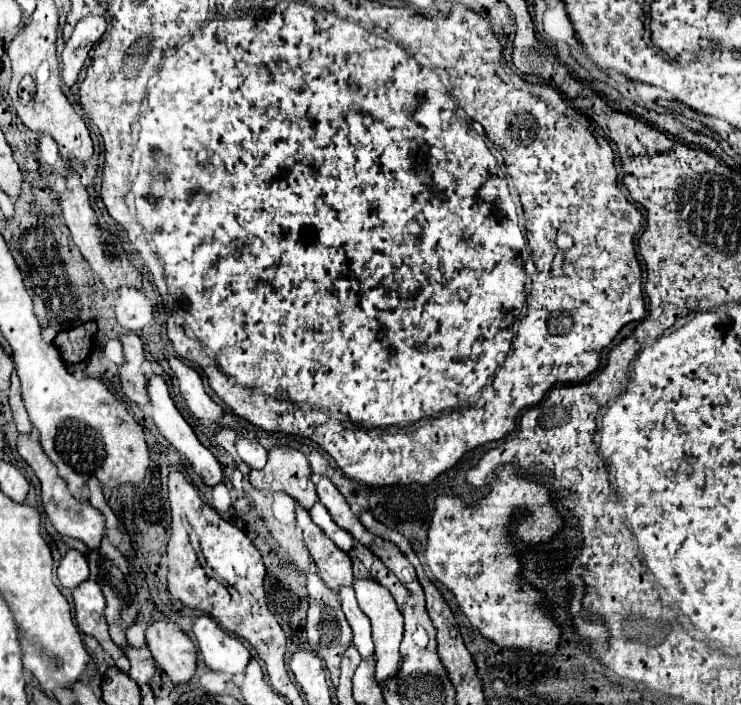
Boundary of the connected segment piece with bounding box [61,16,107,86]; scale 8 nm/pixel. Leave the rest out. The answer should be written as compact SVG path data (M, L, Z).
M87 16L77 22L69 42L61 52L63 80L67 86L73 86L77 82L77 76L85 64L85 58L89 56L89 50L101 40L105 30L107 22L103 16Z

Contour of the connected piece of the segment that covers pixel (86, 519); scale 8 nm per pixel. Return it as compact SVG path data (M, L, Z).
M19 436L19 442L17 442L17 450L19 454L23 456L23 460L33 468L35 476L39 478L41 482L41 504L43 504L43 510L45 514L49 516L51 524L55 526L55 530L59 534L67 534L71 538L77 538L81 542L87 544L87 548L95 550L99 548L101 544L101 538L103 538L103 532L105 532L105 516L95 510L87 500L77 500L69 488L67 488L67 482L57 474L57 466L51 464L51 460L47 458L47 454L43 452L43 448L31 440L31 436Z

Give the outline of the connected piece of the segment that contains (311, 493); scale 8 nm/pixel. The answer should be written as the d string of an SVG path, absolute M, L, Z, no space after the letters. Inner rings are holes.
M279 446L271 450L265 468L251 470L251 484L263 492L285 492L305 510L317 502L309 462L301 452L293 448Z

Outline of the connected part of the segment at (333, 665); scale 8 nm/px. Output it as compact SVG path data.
M309 574L307 576L307 592L309 592L309 610L307 610L307 640L313 648L313 652L325 662L331 682L337 688L339 684L339 674L341 674L341 658L345 654L345 650L351 646L353 634L351 634L351 626L347 624L343 612L341 612L341 604L339 604L339 594L331 592L331 588L327 588L323 584L323 580L319 578L319 574Z

